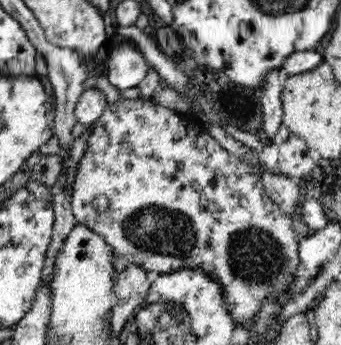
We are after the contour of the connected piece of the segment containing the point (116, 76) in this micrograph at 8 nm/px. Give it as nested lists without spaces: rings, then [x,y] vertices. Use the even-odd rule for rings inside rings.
[[[121,38],[112,40],[104,52],[108,79],[118,90],[137,87],[150,67],[143,53],[135,46],[126,45]]]

